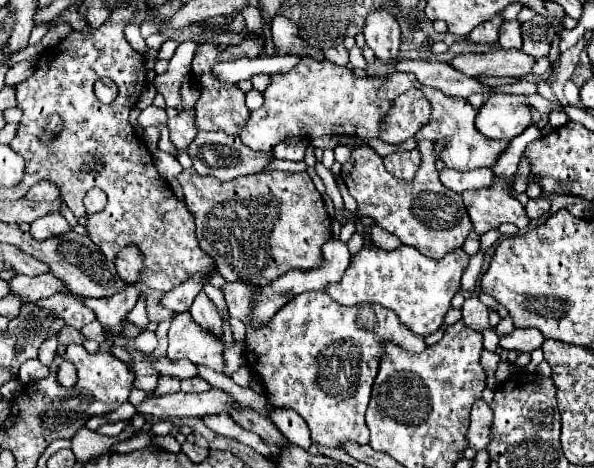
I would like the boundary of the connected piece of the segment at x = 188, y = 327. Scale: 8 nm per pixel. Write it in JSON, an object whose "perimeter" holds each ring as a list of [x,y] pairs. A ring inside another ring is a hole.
{"perimeter":[[[178,312],[168,328],[168,358],[188,358],[194,364],[204,364],[216,372],[224,372],[224,346],[212,338],[208,330],[200,330],[188,312]]]}

